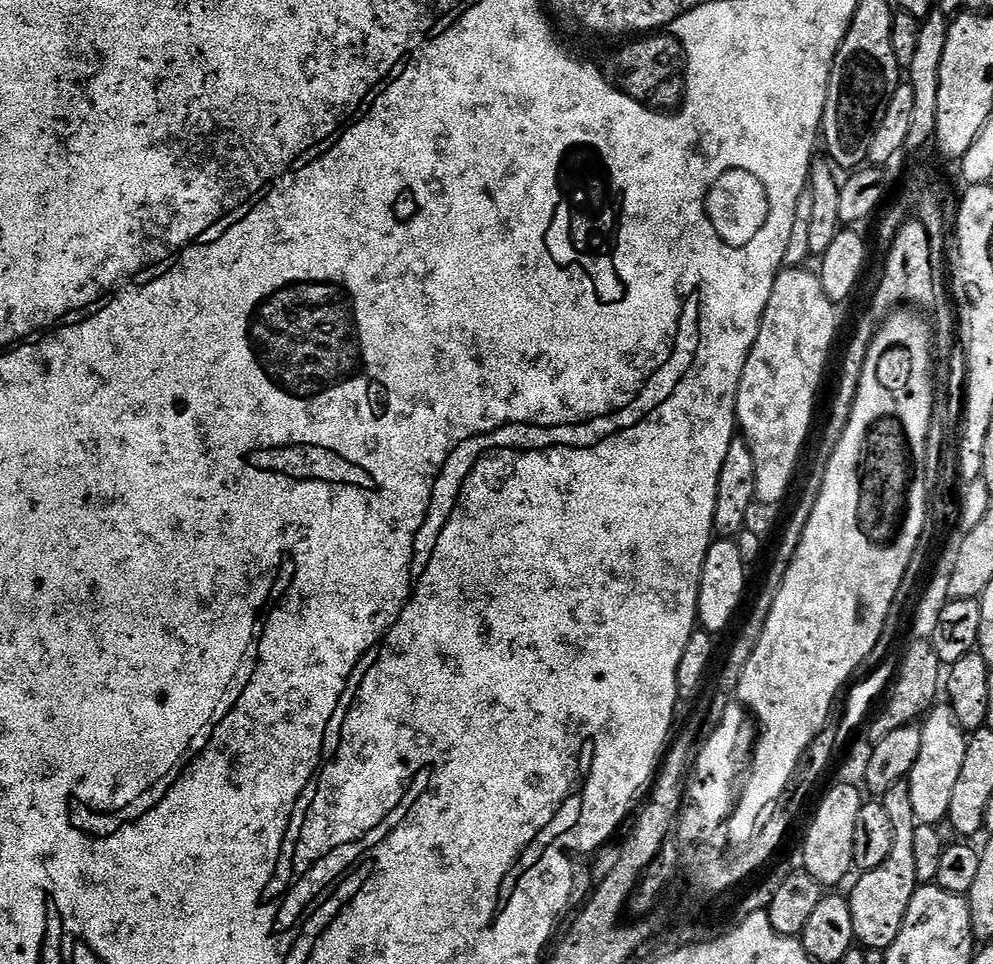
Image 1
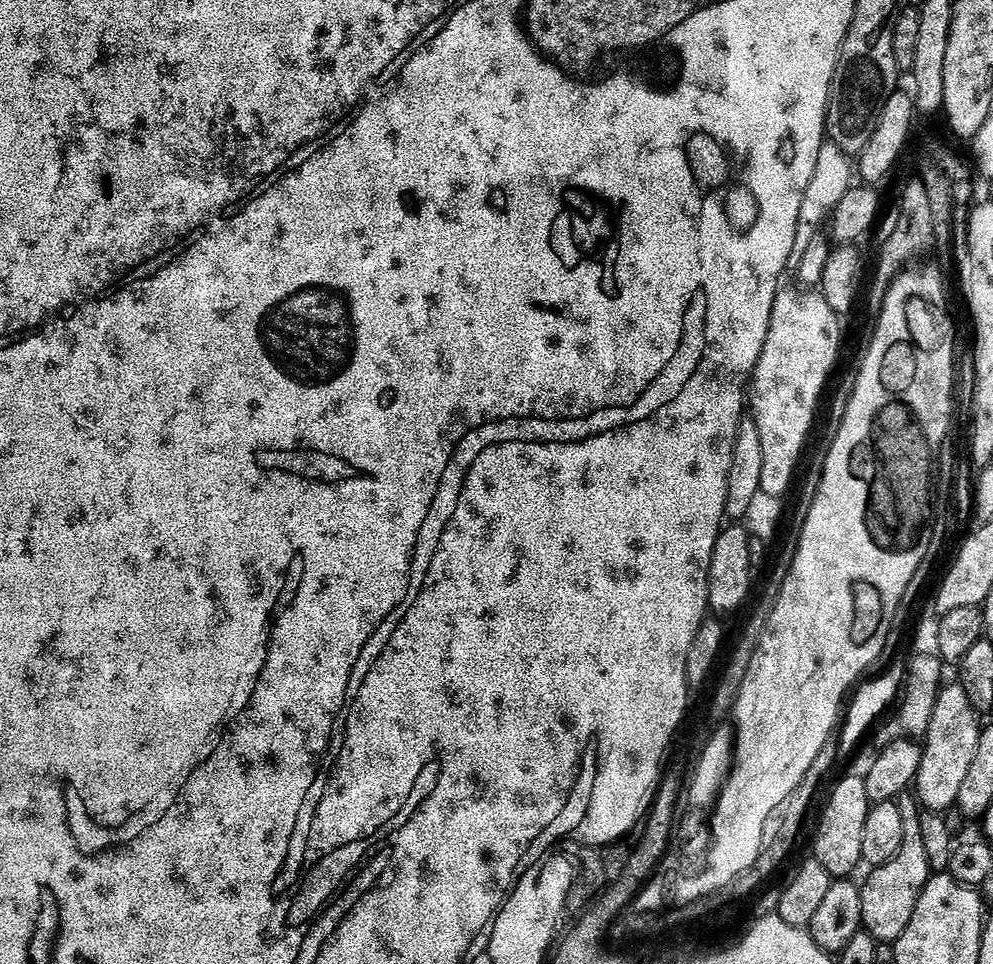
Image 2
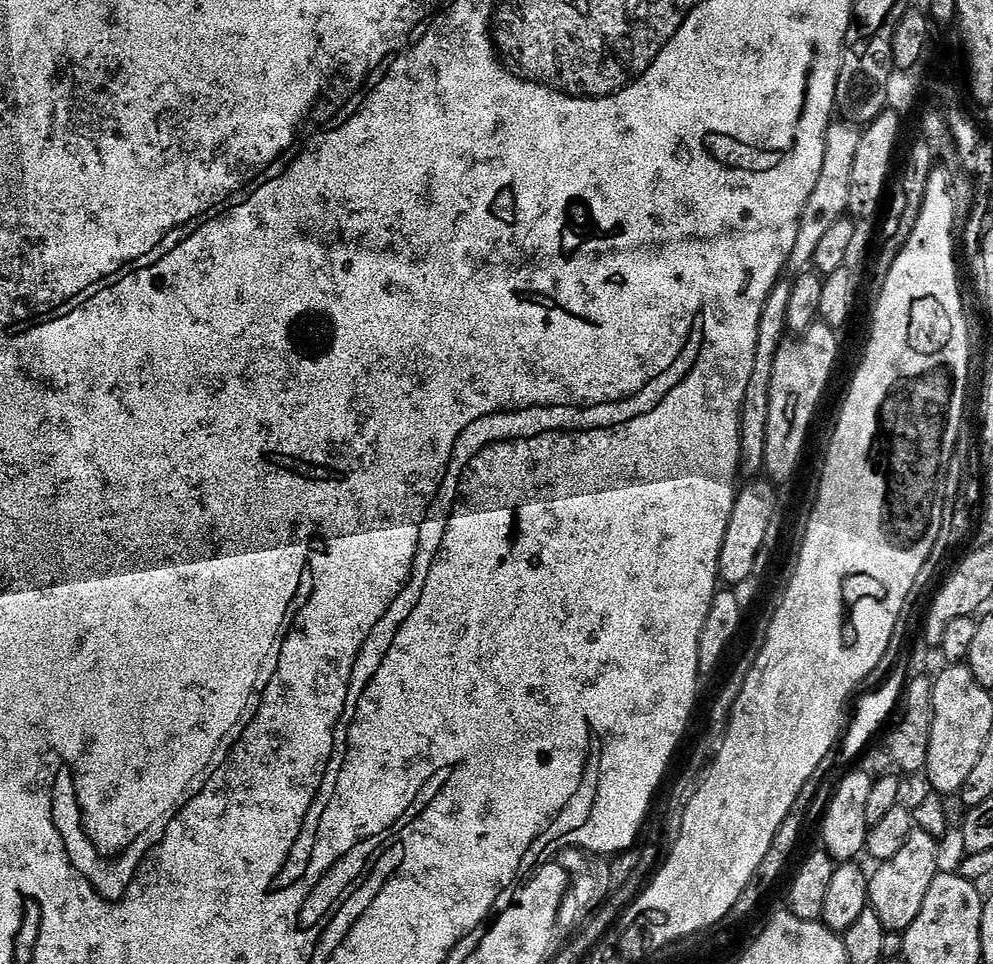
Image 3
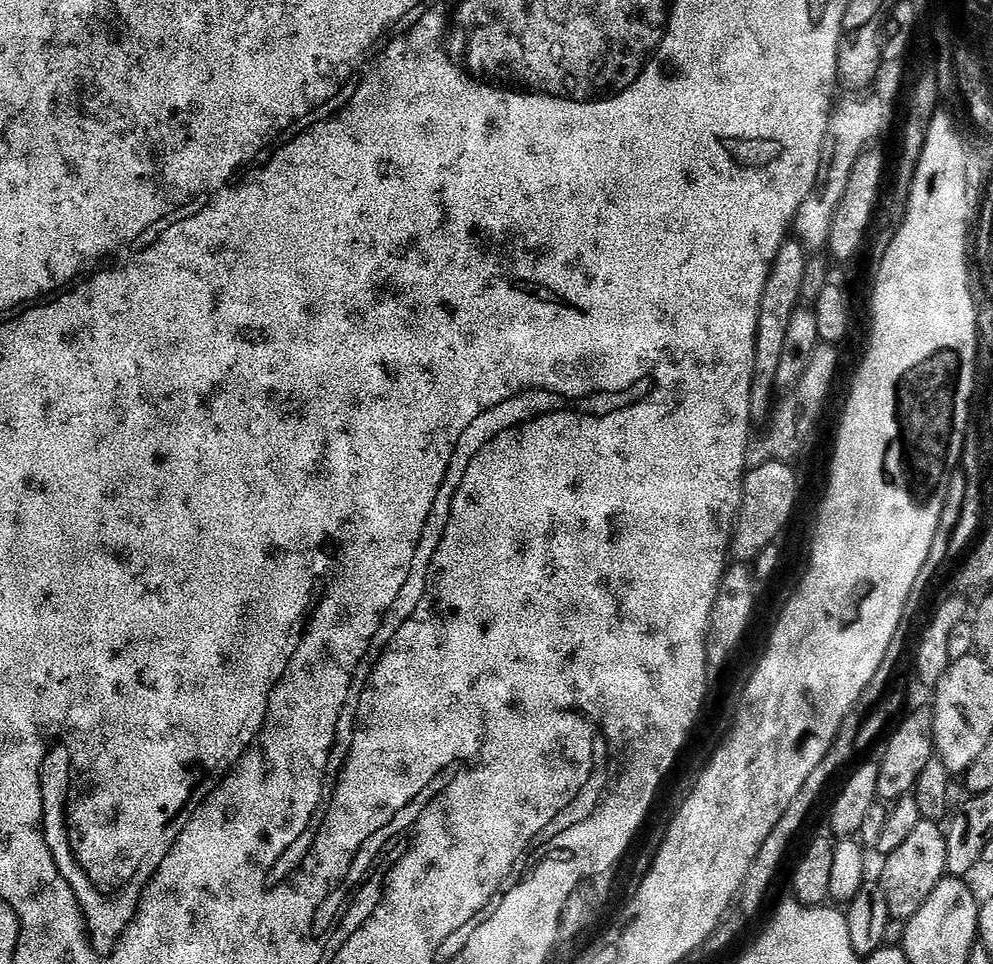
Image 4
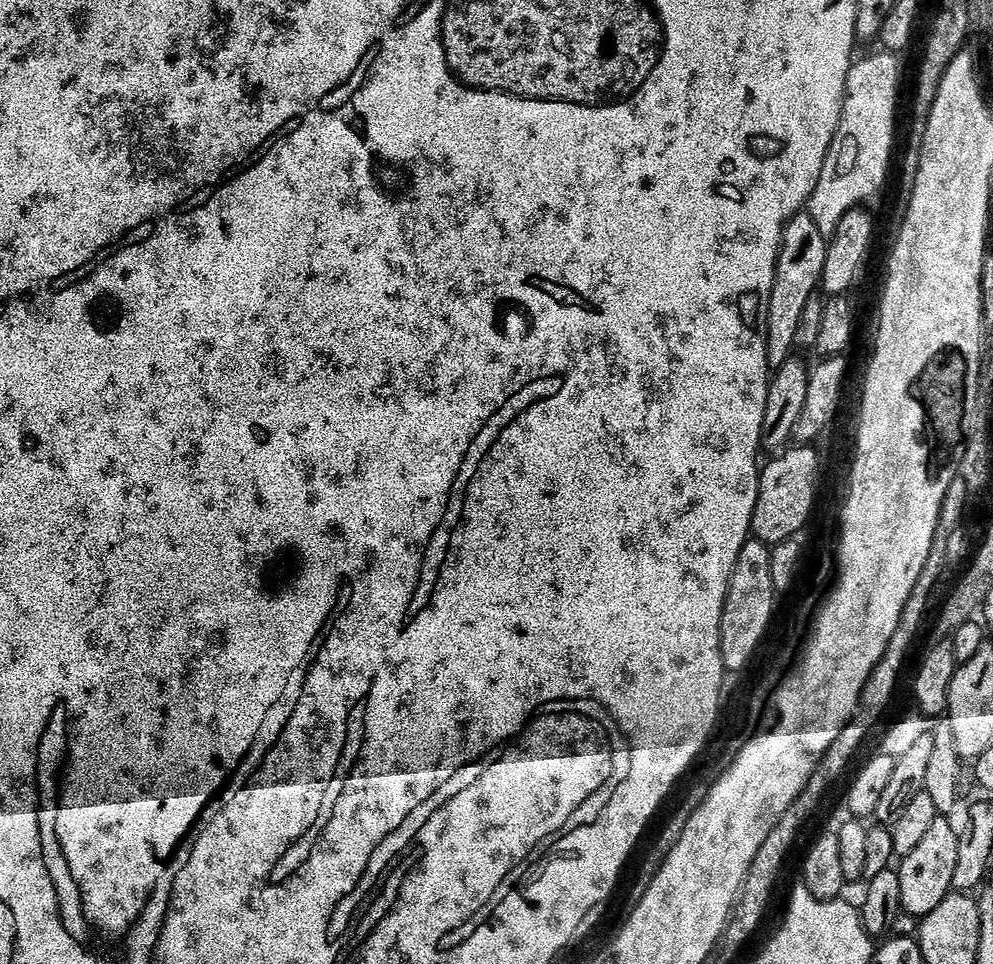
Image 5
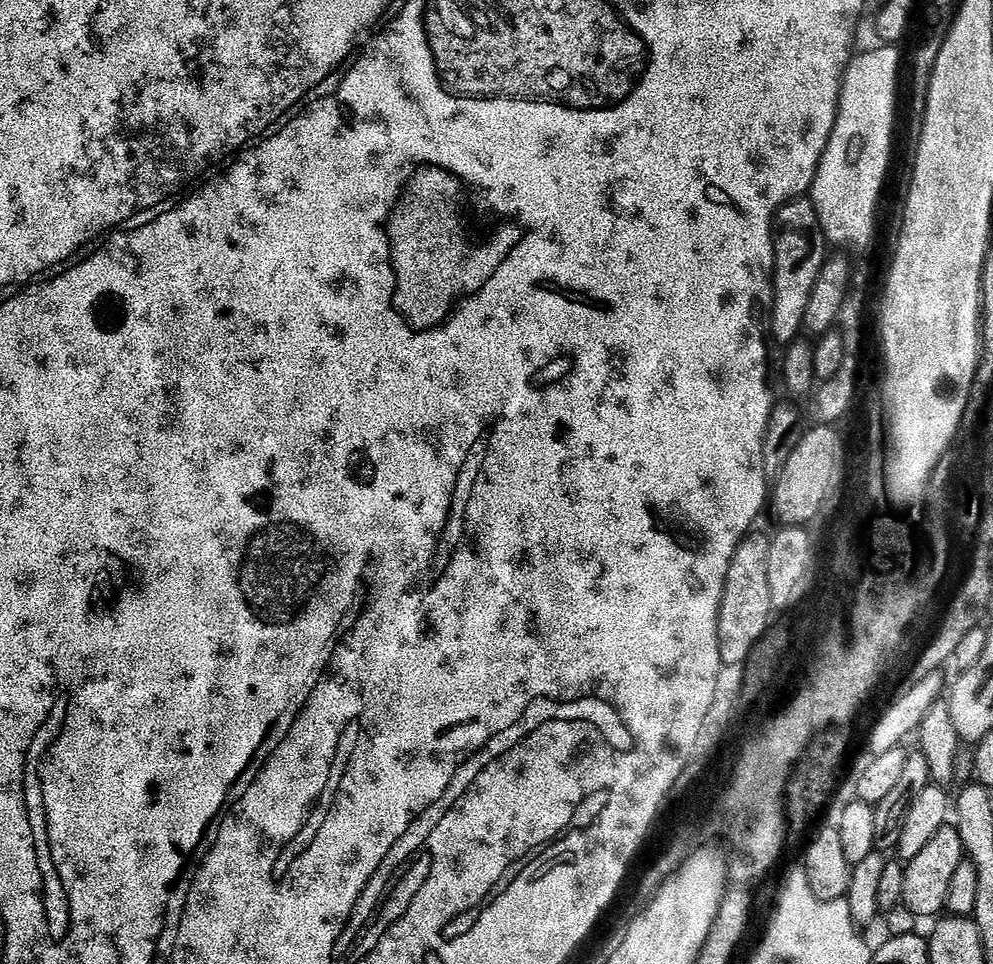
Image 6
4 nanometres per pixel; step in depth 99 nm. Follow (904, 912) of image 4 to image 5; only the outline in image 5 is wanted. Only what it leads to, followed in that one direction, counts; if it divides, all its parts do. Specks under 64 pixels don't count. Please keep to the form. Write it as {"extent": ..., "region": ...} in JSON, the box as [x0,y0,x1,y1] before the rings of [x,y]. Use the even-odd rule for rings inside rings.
{"extent":[899,818,961,918],"region":[[[937,818],[930,826],[922,842],[910,854],[899,861],[900,889],[902,890],[901,909],[915,918],[929,916],[943,900],[953,891],[954,870],[958,867],[958,850],[961,833],[956,832],[948,818]]]}

